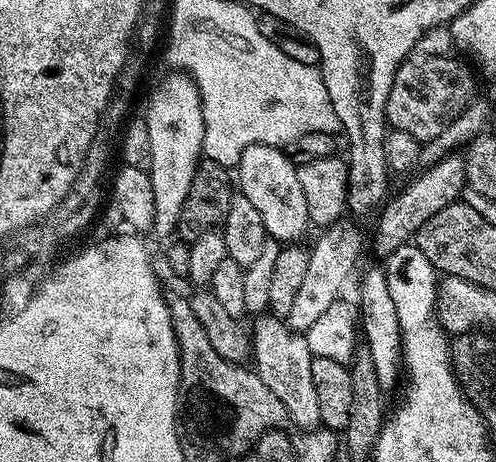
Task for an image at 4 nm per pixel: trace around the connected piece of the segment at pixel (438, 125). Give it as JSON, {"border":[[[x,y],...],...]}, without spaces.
{"border":[[[413,54],[403,60],[394,74],[394,86],[390,86],[390,98],[384,111],[387,123],[395,131],[410,134],[410,138],[421,142],[438,138],[438,134],[442,134],[442,130],[446,130],[446,126],[450,126],[450,122],[454,122],[454,118],[458,118],[458,114],[473,103],[477,77],[473,69],[465,64],[455,60],[452,54]]]}

